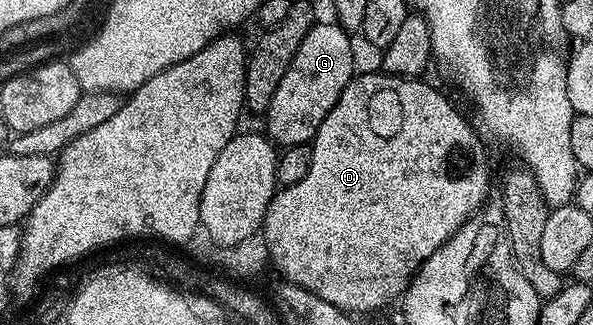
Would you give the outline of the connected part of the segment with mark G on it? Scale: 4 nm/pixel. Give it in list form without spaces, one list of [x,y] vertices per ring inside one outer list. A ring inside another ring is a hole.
[[[315,23],[308,35],[304,35],[300,51],[296,51],[288,71],[284,71],[284,79],[280,79],[276,86],[272,103],[268,103],[264,114],[264,133],[275,146],[310,145],[318,134],[320,123],[324,123],[328,111],[336,107],[344,87],[348,87],[348,83],[356,76],[351,34],[343,31],[336,23],[329,24]]]

